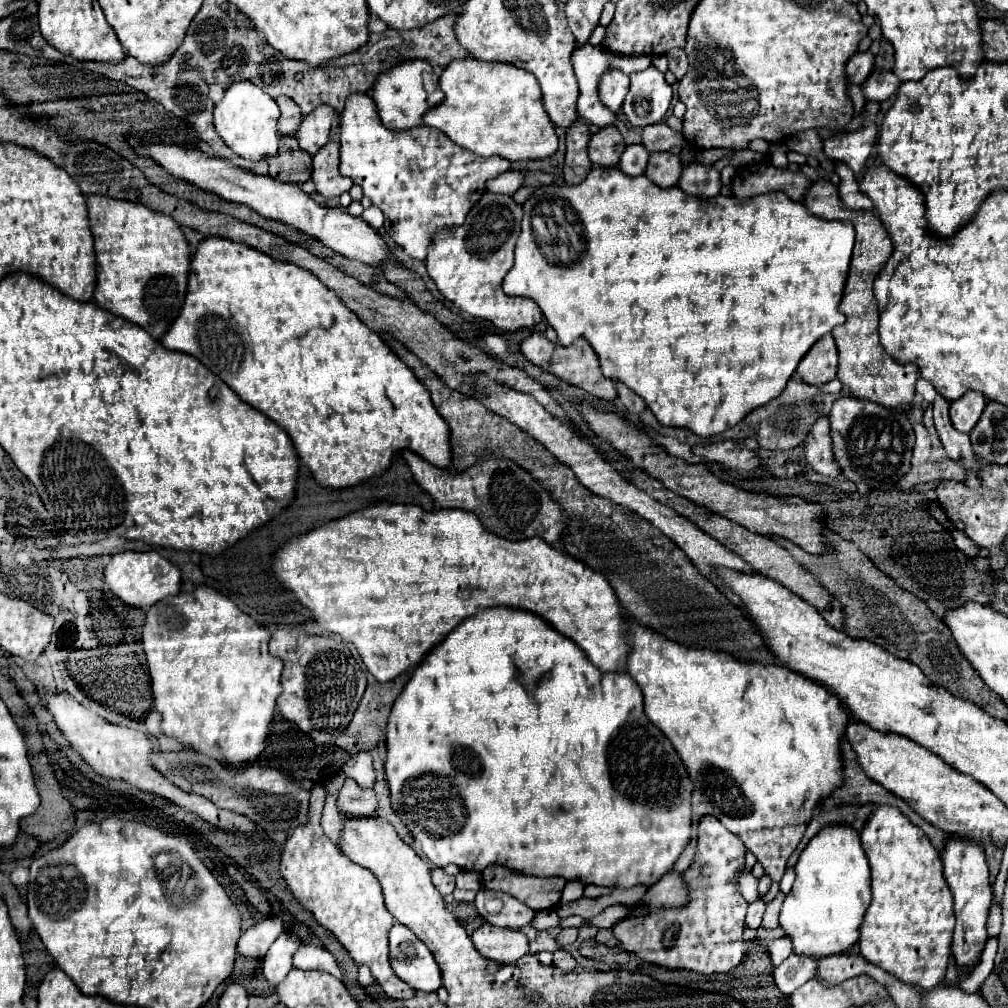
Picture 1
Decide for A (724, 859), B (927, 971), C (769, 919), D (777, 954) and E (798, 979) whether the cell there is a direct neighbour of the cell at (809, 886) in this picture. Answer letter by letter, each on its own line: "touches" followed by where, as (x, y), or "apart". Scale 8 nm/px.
A: apart
B: touches (870, 885)
C: touches (780, 910)
D: touches (791, 942)
E: touches (806, 955)

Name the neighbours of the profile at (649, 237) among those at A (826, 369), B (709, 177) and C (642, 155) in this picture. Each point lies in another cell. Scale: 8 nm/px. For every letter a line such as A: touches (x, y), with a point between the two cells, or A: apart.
A: touches (808, 351)
B: touches (696, 195)
C: touches (628, 174)

